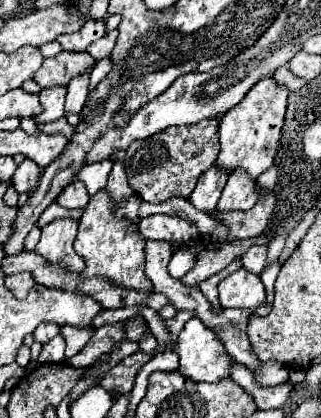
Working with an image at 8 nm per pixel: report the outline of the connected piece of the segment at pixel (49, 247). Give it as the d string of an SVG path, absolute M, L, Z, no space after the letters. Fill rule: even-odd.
M75 218L53 220L41 230L41 240L35 252L47 258L51 264L63 264L73 272L81 272L85 268L85 260L73 250L77 224L79 220Z

